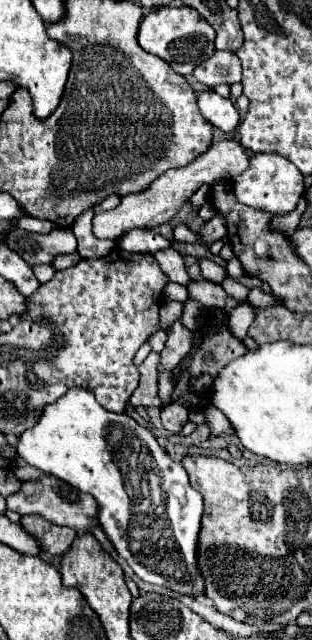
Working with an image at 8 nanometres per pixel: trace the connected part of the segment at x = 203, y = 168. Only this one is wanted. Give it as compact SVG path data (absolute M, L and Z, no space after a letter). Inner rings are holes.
M235 138L219 140L205 154L195 158L191 164L187 164L183 168L175 168L171 172L165 172L163 176L153 180L147 190L127 194L127 196L121 198L121 204L117 208L113 208L109 212L95 214L95 218L93 218L93 234L97 238L101 238L101 240L119 240L129 230L161 226L163 222L169 222L191 200L191 196L203 184L213 186L217 180L225 180L225 178L233 180L243 170L247 170L249 162L251 162L251 154L249 154L247 148L243 148L243 144L239 144L239 140L235 140Z

